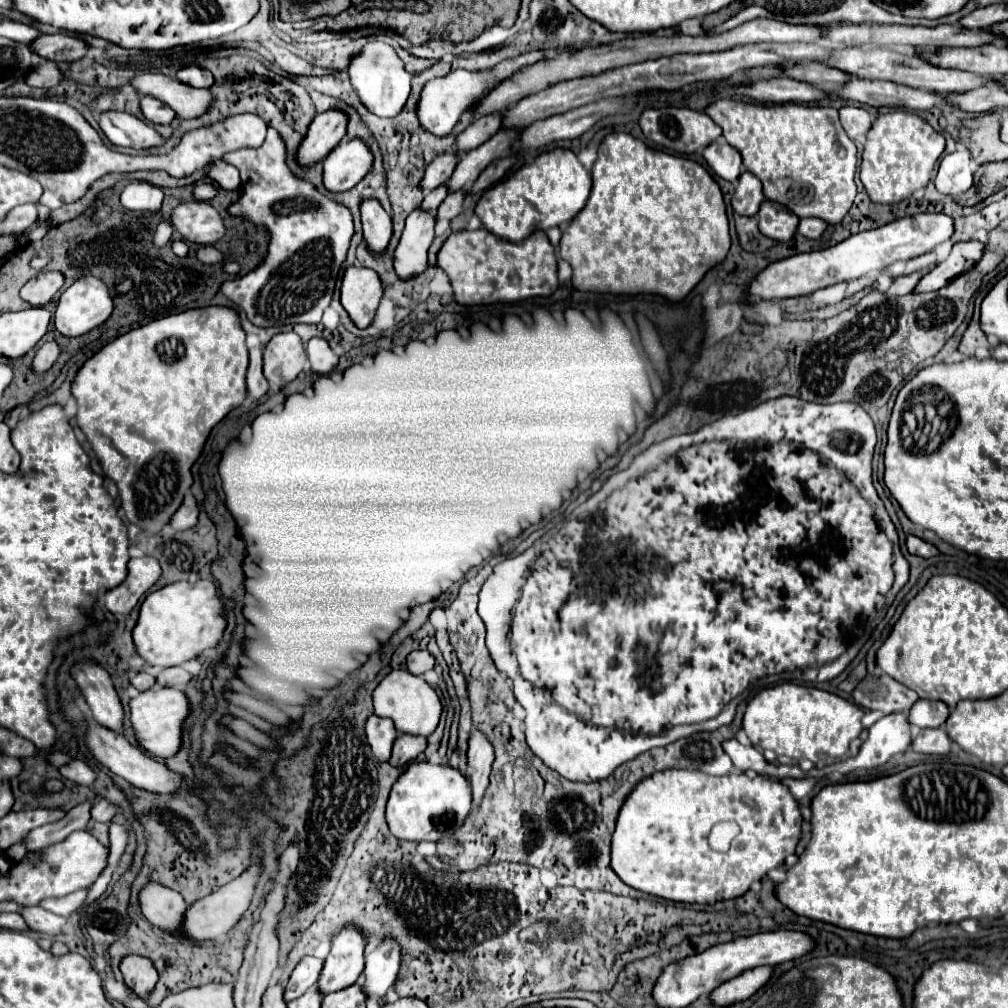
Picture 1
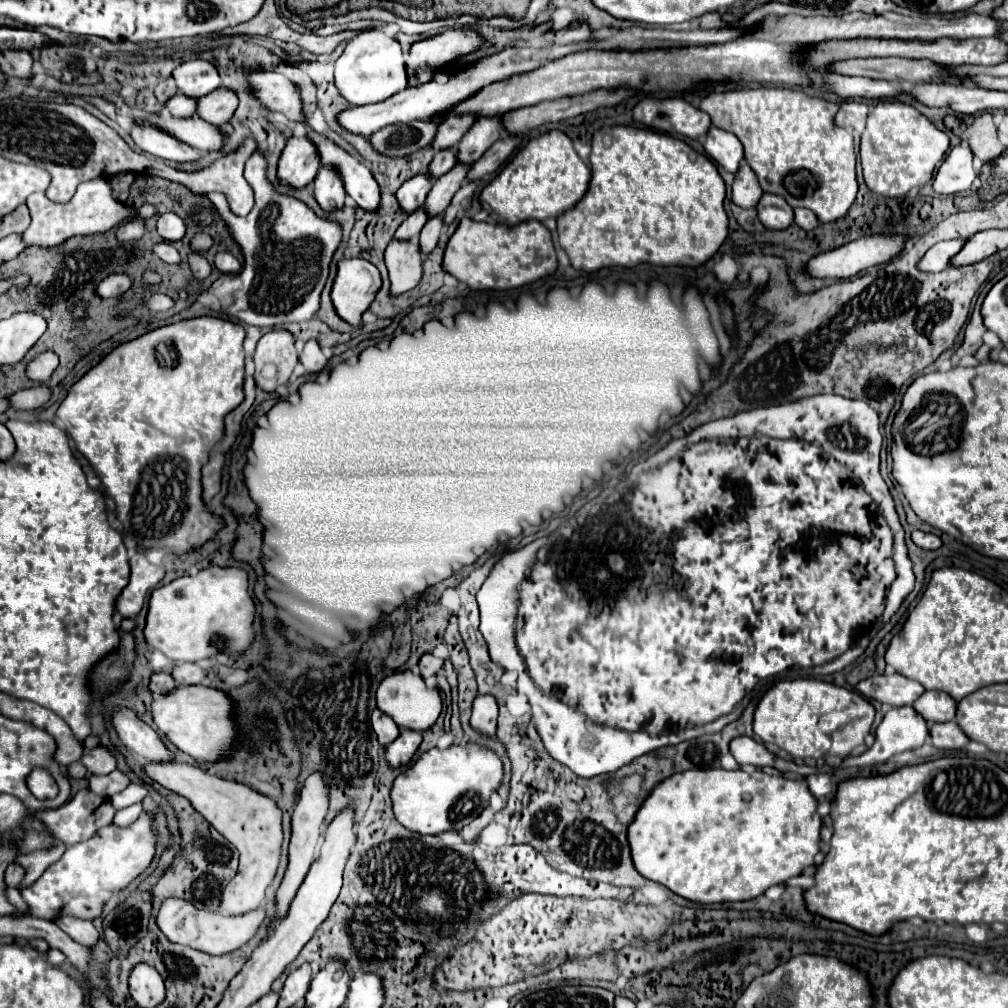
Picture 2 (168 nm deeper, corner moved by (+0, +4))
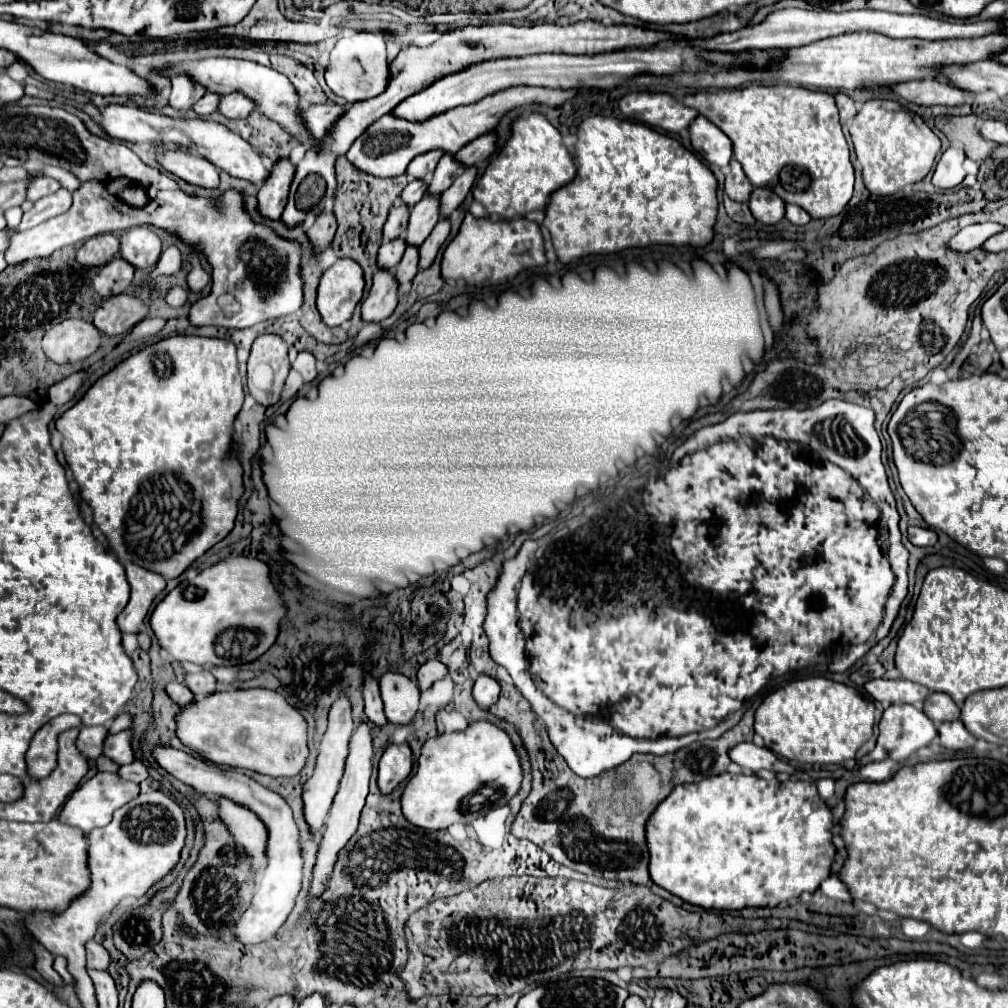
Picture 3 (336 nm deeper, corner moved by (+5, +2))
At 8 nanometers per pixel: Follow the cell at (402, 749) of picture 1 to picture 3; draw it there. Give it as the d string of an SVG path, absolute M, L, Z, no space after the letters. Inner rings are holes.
M407 742L389 744L379 760L379 788L381 792L391 792L397 788L411 772L411 748Z

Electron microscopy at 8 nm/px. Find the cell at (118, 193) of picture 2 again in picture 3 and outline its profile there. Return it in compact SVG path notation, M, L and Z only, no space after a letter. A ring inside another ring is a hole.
M132 185L126 188L117 197L134 208L143 208L150 200L147 191L139 185Z

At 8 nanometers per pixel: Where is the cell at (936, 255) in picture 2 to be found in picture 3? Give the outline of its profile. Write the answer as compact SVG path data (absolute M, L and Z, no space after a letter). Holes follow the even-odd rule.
M989 222L989 224L973 224L973 226L963 228L959 234L955 234L947 242L947 246L953 252L969 252L973 248L979 248L989 236L993 236L993 234L997 234L1001 230L1003 230L1003 226L993 224L993 222Z

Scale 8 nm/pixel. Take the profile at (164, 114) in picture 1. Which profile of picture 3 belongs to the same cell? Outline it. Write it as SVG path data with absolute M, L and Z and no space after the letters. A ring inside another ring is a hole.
M207 92L197 104L193 104L193 112L195 114L199 114L199 116L209 116L209 114L213 114L215 110L217 110L217 104L219 104L219 94L211 94L211 92Z

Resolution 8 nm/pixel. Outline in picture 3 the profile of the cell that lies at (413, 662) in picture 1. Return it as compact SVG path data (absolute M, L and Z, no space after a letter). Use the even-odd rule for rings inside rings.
M427 660L419 670L417 670L417 682L421 690L427 690L435 680L441 680L447 676L447 666L443 666L443 662L439 660Z

